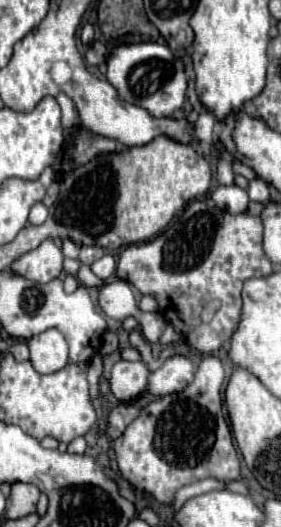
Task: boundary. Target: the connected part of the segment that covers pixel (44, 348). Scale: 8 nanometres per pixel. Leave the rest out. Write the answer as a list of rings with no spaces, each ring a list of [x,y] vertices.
[[[56,328],[30,338],[28,346],[30,362],[40,374],[52,374],[68,364],[68,344]]]

